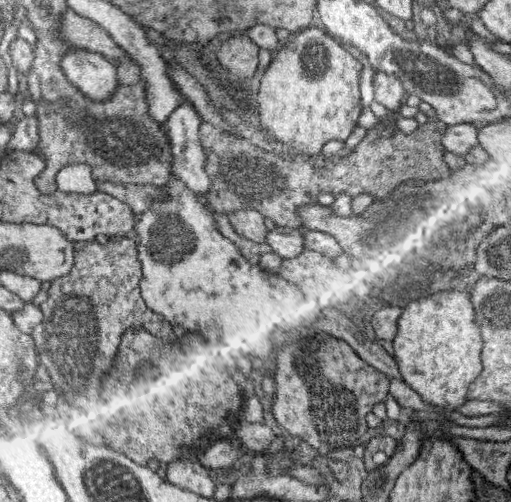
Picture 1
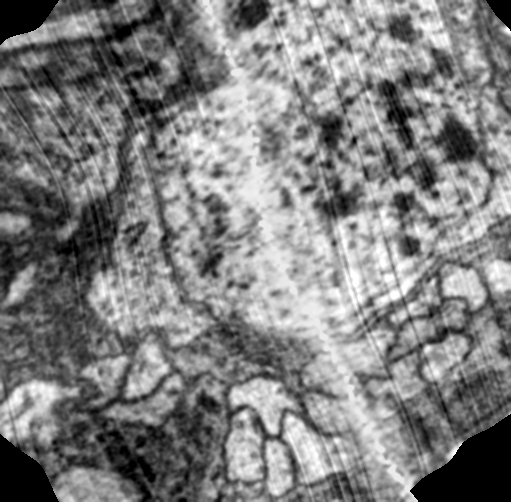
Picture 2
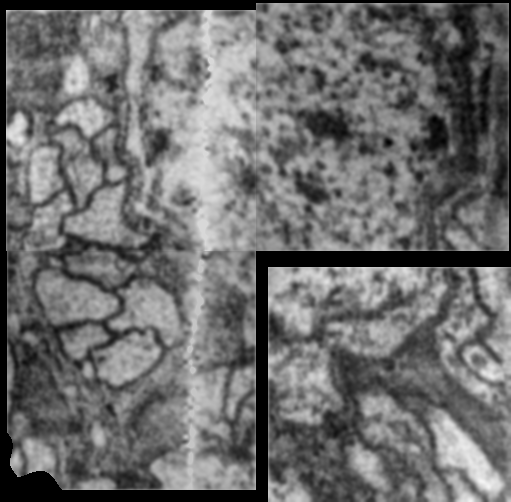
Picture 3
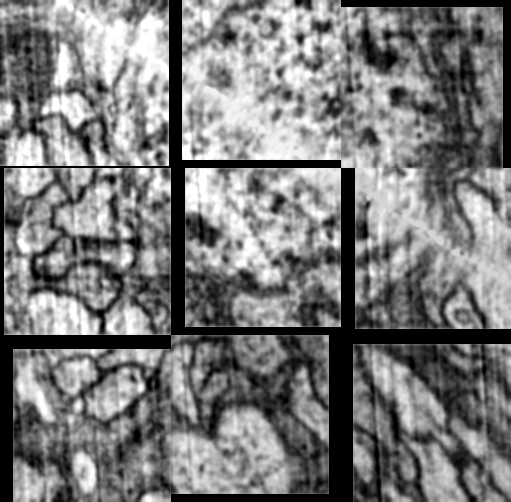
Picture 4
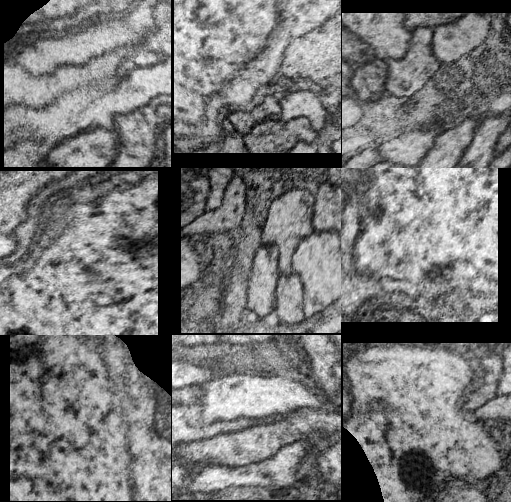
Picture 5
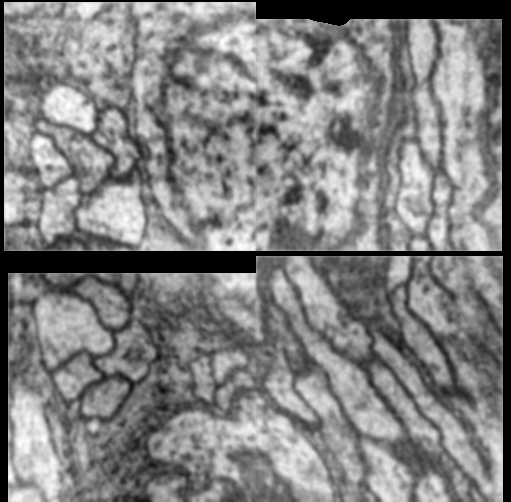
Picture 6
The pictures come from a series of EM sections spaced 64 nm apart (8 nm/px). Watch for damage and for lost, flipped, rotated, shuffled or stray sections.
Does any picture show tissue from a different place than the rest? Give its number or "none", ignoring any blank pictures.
1

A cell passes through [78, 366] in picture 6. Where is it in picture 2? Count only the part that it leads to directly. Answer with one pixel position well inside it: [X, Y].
[279, 479]

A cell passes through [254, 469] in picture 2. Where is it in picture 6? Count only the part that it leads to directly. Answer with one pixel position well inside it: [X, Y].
[105, 398]

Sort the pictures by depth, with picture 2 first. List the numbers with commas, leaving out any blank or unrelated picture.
2, 3, 4, 5, 6

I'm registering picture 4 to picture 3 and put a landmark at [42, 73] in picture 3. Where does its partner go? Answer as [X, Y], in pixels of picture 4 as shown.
[31, 64]

